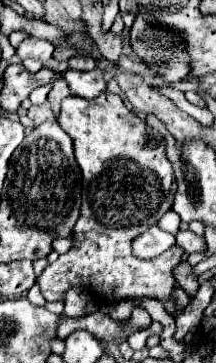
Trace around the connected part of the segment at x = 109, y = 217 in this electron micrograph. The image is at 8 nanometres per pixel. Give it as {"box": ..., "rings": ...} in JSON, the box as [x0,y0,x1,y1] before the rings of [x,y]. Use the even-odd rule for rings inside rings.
{"box":[37,93,184,305],"rings":[[[103,93],[97,99],[67,97],[61,105],[57,123],[65,133],[71,135],[75,147],[75,159],[83,173],[83,205],[81,215],[73,227],[73,245],[67,253],[59,255],[55,263],[49,263],[45,271],[37,277],[37,285],[47,301],[63,301],[65,291],[73,287],[85,287],[97,305],[111,303],[113,293],[117,291],[117,301],[131,297],[169,297],[175,279],[171,269],[181,261],[184,250],[177,244],[153,259],[137,259],[131,249],[131,241],[141,235],[145,229],[155,225],[171,209],[171,183],[173,169],[165,157],[165,139],[147,127],[147,123],[127,109],[123,99],[113,93]]]}

